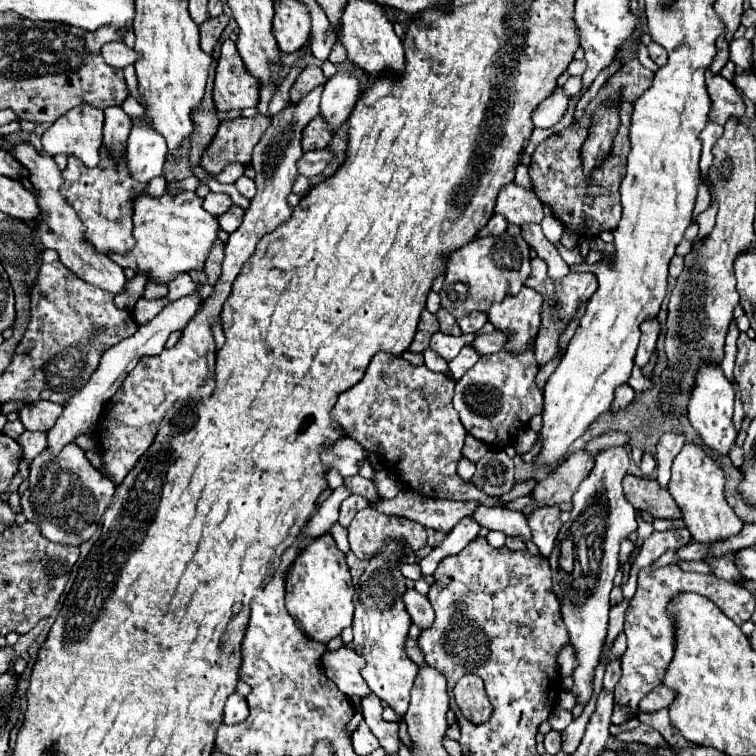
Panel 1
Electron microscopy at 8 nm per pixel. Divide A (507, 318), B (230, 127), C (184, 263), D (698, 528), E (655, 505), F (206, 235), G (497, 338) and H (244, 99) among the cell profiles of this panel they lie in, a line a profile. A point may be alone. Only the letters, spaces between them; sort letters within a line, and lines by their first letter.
A
B
C F
D
E
G
H

